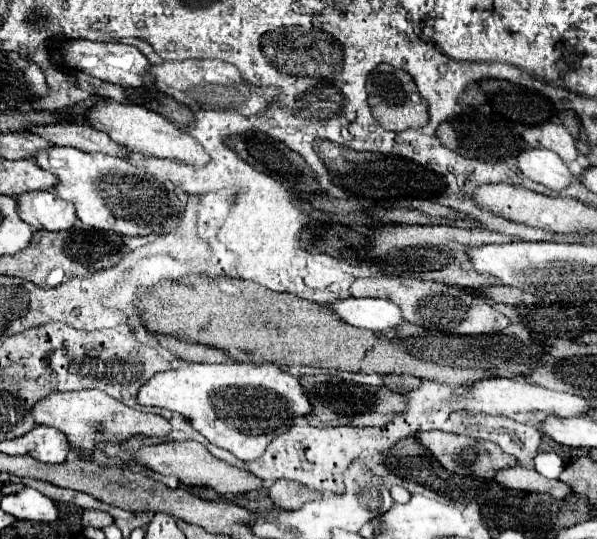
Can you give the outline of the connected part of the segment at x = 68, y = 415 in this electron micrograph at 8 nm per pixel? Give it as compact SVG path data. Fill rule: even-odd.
M86 389L86 391L66 391L66 393L50 393L50 397L40 399L32 407L32 417L36 425L54 427L66 435L70 449L80 449L80 453L88 453L88 449L96 449L98 443L114 443L120 445L136 435L144 437L166 437L172 431L172 425L154 413L142 413L130 409L104 391Z

